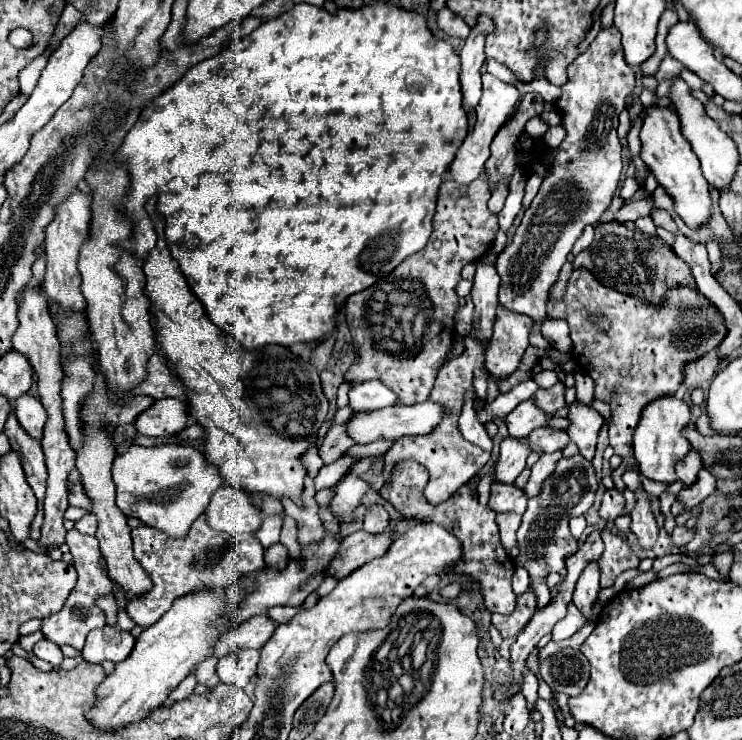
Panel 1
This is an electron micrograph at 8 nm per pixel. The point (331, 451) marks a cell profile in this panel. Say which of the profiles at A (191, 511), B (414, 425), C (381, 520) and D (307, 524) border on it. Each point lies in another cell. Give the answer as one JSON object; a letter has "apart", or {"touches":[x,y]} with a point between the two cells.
{"A":"apart","B":{"touches":[348,434]},"C":"apart","D":"apart"}

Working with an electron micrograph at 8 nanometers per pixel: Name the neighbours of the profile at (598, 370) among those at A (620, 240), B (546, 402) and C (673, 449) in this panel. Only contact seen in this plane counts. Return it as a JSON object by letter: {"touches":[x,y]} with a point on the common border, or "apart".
{"A":{"touches":[628,293]},"B":"apart","C":{"touches":[639,421]}}

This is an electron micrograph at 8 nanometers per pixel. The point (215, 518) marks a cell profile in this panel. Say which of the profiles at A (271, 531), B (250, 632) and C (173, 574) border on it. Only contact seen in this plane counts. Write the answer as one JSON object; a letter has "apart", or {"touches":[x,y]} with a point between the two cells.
{"A":{"touches":[259,526]},"B":"apart","C":{"touches":[216,529]}}

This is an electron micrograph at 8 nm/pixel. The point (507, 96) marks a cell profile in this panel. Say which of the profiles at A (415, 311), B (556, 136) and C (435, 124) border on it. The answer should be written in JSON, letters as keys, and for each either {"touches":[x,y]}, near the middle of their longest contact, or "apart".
{"A":{"touches":[464,184]},"B":"apart","C":{"touches":[456,153]}}

